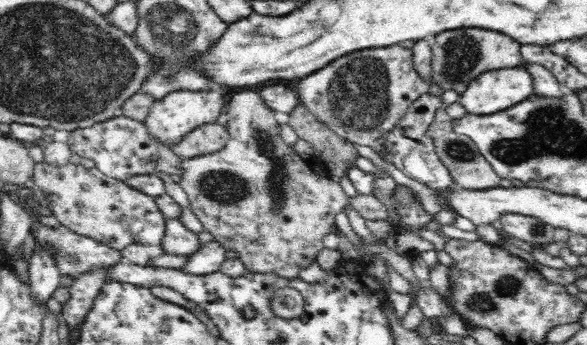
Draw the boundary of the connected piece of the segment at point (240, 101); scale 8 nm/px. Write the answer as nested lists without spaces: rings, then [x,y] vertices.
[[[253,90],[239,91],[233,94],[227,105],[228,123],[226,129],[230,137],[226,141],[226,145],[221,150],[212,153],[205,153],[201,156],[193,158],[182,158],[179,164],[179,174],[181,176],[180,186],[187,193],[190,209],[199,218],[204,225],[205,231],[211,233],[214,241],[225,245],[228,250],[238,253],[238,258],[247,266],[249,272],[275,272],[281,277],[297,277],[301,267],[311,266],[311,261],[316,261],[317,256],[325,249],[323,238],[329,234],[329,228],[335,224],[335,217],[343,212],[347,206],[353,207],[361,217],[368,221],[383,220],[386,221],[388,212],[386,206],[375,198],[372,194],[358,194],[355,197],[345,195],[345,191],[340,183],[331,179],[331,176],[316,170],[310,165],[309,159],[297,155],[293,146],[287,144],[282,136],[279,135],[278,122],[275,119],[275,113],[267,108],[263,101],[258,97],[258,92]]]

